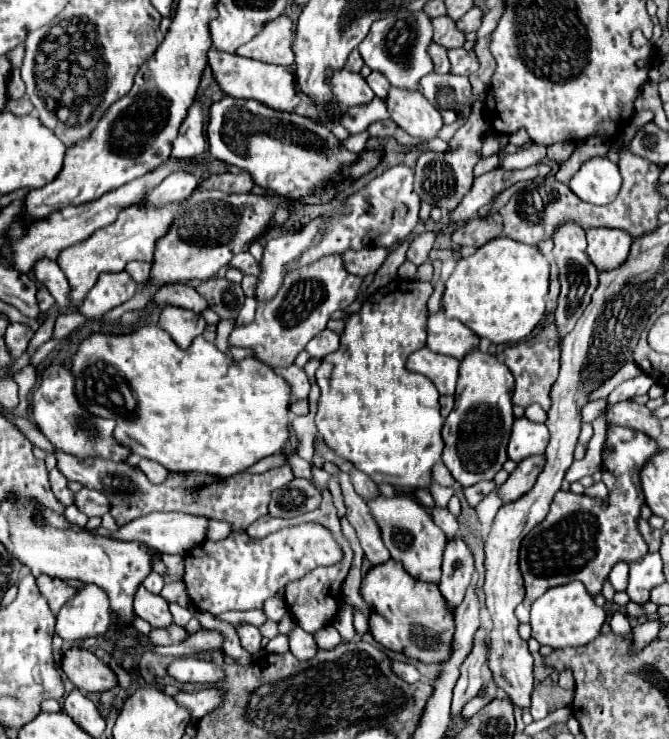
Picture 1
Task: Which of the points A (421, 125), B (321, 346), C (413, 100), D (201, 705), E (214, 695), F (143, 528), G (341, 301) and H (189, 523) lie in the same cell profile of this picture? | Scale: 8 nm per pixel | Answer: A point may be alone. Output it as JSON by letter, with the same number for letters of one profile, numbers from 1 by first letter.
{"A":1,"B":2,"C":1,"D":3,"E":3,"F":4,"G":5,"H":4}

